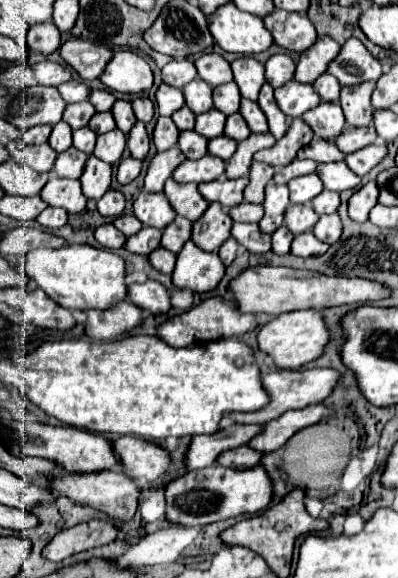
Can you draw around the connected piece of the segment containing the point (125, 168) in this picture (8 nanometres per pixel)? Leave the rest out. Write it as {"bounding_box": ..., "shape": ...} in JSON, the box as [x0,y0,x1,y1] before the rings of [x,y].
{"bounding_box":[116,158,142,186],"shape":[[[124,158],[120,160],[118,164],[118,170],[116,170],[116,180],[124,186],[124,184],[130,184],[142,170],[142,162],[140,160],[134,160],[134,158]]]}

